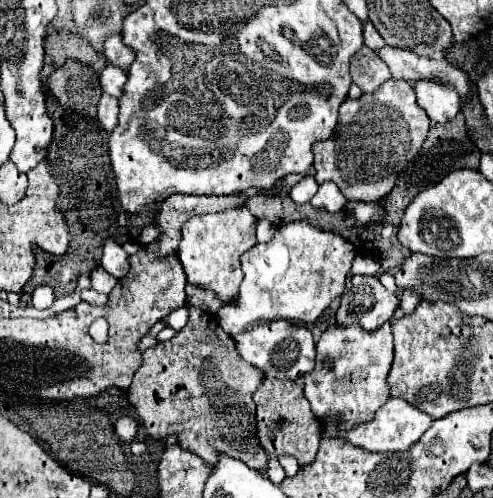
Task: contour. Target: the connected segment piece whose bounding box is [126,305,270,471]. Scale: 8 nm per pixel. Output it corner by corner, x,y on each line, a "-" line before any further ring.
194,305
186,307
190,313
186,327
170,341
144,351
140,369
126,391
128,403
152,439
176,435
180,447
196,453
208,465
214,465
216,453
222,451
264,471
270,457
256,441
256,405
252,401
264,375
238,355
234,339
222,331
212,313

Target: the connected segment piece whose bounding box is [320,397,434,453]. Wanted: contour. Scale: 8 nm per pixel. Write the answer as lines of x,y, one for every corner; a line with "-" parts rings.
390,397
376,411
376,417
372,417
372,421
368,421
368,425
356,425
356,429
340,429
340,425
336,425
336,421
332,421
332,417
328,417
328,421
322,421
322,425
320,425
320,437
322,439
324,437
346,437
348,443
354,443
360,449
368,449
370,453
404,451
404,449
410,449
410,445
414,445
420,439
420,435
432,425
432,421
434,419
430,415
418,411
404,399

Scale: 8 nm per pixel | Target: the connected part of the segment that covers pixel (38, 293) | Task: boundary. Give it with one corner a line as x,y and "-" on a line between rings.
38,287
32,295
32,305
36,309
46,309
52,305
52,301
54,301
54,293
50,287

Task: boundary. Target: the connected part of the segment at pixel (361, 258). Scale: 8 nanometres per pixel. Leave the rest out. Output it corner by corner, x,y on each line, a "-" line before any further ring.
356,255
350,273
358,273
358,275
376,275
376,277
378,277
380,265
378,265
378,261
376,261
374,257
370,257
370,255

